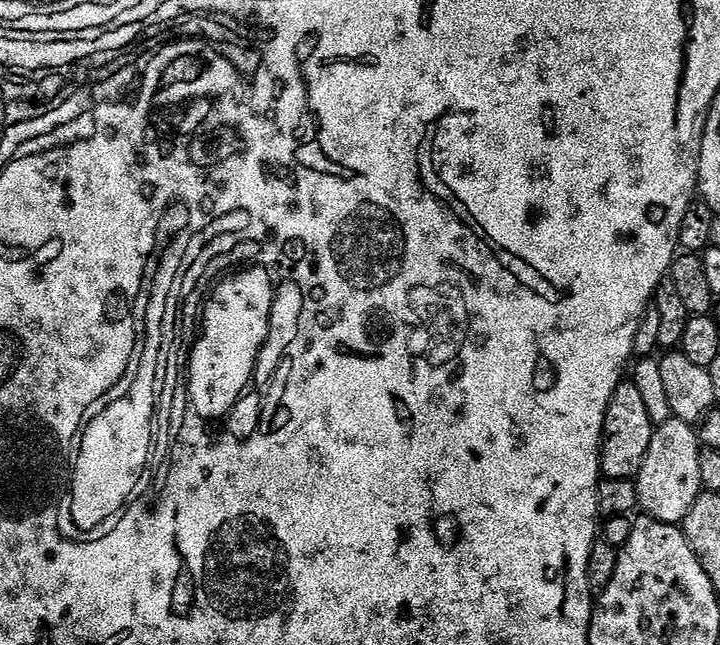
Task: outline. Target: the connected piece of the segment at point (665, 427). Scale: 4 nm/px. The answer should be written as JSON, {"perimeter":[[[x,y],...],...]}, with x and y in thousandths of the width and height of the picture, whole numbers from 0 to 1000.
{"perimeter":[[[931,648],[907,668],[903,698],[894,705],[892,729],[883,744],[889,761],[888,786],[910,806],[949,814],[956,792],[978,757],[972,704],[975,690],[968,665],[950,651]]]}

